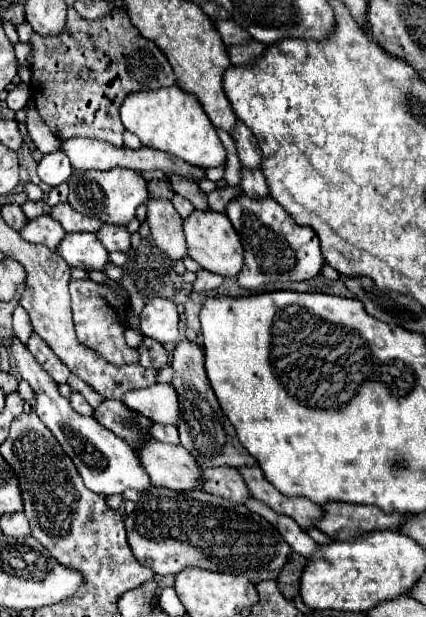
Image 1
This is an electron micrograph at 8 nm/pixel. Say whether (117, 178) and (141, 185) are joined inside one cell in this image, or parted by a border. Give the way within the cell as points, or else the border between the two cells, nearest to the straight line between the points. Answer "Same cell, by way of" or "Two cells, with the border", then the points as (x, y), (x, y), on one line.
Same cell, by way of (125, 186)

